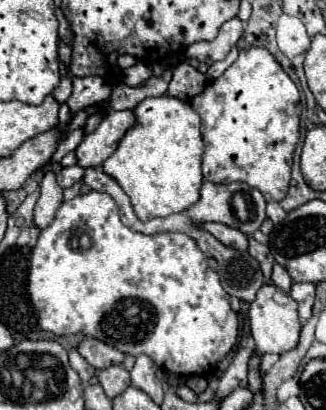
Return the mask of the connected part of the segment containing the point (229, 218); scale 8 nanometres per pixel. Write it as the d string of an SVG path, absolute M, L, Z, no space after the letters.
M204 181L202 191L200 191L200 201L194 203L190 207L190 211L186 211L186 215L190 219L194 219L196 223L224 223L228 227L234 227L246 235L252 235L256 229L260 229L260 225L266 219L266 201L262 197L262 193L246 183L226 183L226 185L216 185L210 181Z

